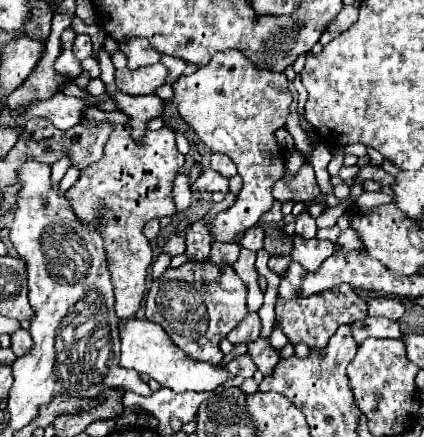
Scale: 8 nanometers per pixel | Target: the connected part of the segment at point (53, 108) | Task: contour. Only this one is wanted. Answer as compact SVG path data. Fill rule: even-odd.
M56 93L52 99L48 101L40 101L40 103L34 103L26 113L24 117L18 121L20 127L24 127L24 123L30 119L30 117L44 117L44 119L50 119L52 125L56 129L72 129L74 125L78 125L78 119L82 115L84 109L88 107L96 107L100 101L96 103L88 103L86 99L80 99L80 97L70 97L70 95L64 95L64 93Z

